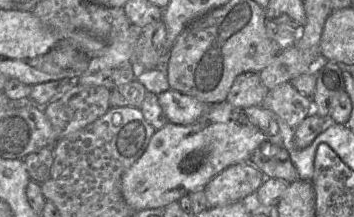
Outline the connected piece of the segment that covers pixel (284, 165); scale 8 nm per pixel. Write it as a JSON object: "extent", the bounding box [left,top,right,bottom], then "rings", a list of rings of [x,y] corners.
{"extent":[248,142,299,183],"rings":[[[270,142],[262,143],[257,147],[248,161],[261,170],[266,178],[283,179],[287,183],[299,179],[289,152],[285,148]]]}

